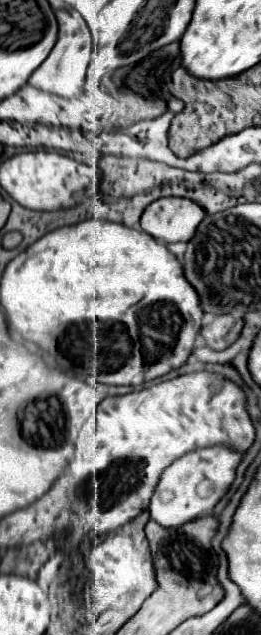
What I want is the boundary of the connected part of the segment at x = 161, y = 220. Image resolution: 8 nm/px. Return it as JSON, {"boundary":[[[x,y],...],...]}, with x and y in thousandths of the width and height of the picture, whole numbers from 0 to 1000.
{"boundary":[[[625,310],[579,320],[540,339],[540,361],[625,383],[724,380],[785,332],[732,313]]]}

